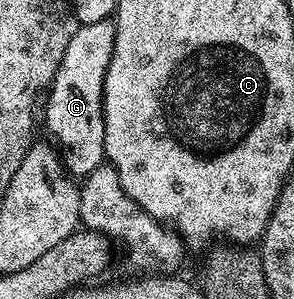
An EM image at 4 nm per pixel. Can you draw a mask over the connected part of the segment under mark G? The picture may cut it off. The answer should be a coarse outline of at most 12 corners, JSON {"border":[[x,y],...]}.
{"border":[[112,19],[80,25],[45,120],[77,178],[105,160]]}

